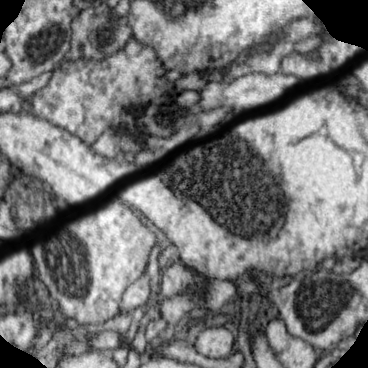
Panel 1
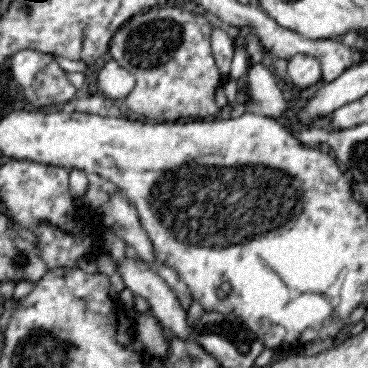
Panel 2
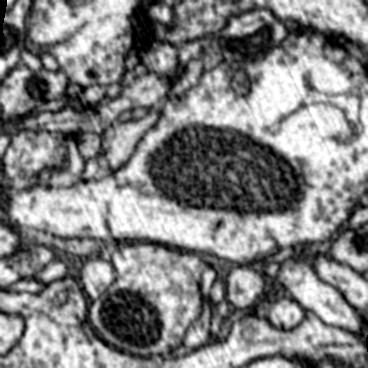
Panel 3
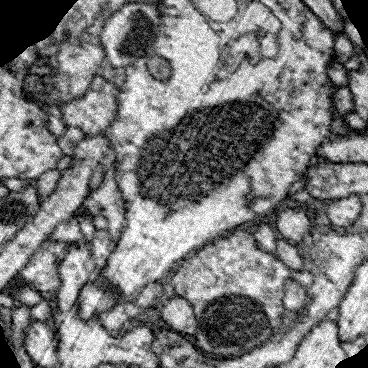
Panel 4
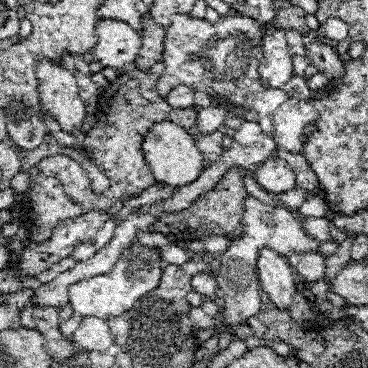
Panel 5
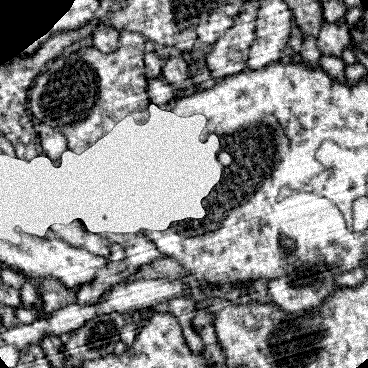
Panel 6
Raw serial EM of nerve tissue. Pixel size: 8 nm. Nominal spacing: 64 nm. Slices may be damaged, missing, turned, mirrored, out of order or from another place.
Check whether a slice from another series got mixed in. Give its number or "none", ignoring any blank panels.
5

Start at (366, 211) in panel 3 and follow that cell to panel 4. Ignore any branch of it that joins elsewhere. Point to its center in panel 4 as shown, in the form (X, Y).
(342, 99)

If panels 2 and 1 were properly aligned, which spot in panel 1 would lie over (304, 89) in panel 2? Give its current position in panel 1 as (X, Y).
(226, 326)

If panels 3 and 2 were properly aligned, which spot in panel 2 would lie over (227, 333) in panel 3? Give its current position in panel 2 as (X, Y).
(250, 44)

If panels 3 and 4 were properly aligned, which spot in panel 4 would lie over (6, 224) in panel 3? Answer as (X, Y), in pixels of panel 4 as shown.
(77, 332)

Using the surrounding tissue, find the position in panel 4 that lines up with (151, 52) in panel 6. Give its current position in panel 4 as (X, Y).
(298, 257)

